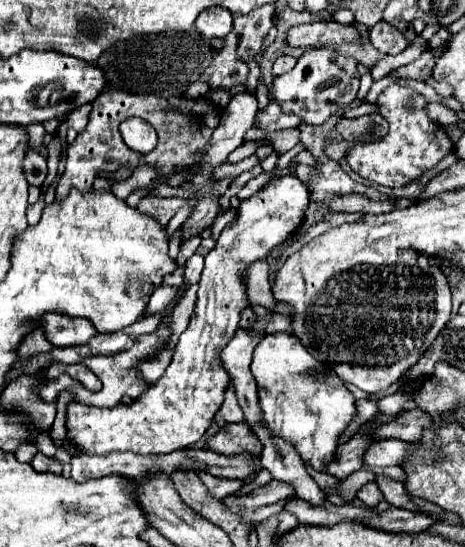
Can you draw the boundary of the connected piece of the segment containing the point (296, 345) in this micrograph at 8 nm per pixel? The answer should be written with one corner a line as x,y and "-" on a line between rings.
289,332
267,334
253,350
251,370
257,380
263,412
273,414
269,420
275,420
275,434
291,442
315,470
323,470
323,464
333,458
339,436
355,414
353,394
333,370
321,366

